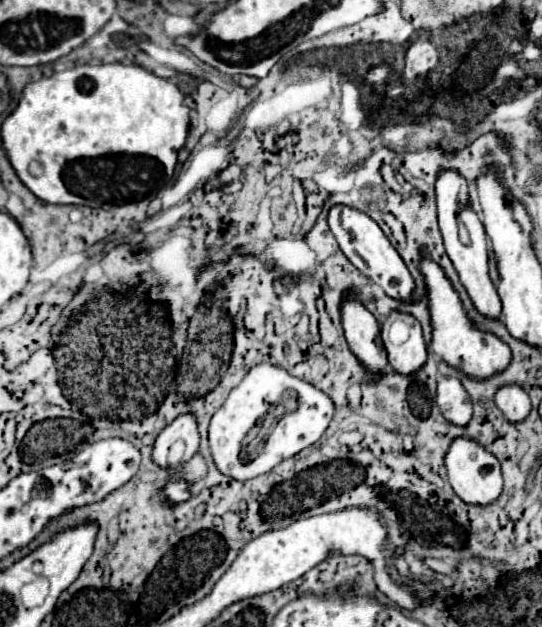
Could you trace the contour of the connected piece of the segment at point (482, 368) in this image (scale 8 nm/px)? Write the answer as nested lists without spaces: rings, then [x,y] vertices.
[[[424,258],[420,262],[420,270],[426,278],[428,286],[428,300],[430,300],[430,312],[432,312],[432,350],[434,354],[444,360],[448,366],[462,370],[472,380],[486,380],[498,372],[504,372],[512,360],[512,352],[508,344],[504,344],[494,334],[476,330],[472,326],[472,320],[466,316],[464,306],[458,298],[458,292],[452,288],[450,280],[444,276],[442,268],[434,264],[430,258]]]

